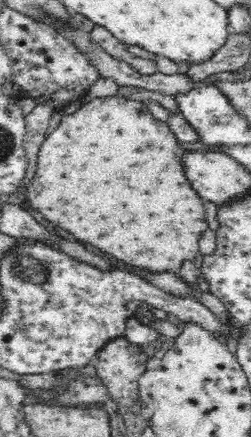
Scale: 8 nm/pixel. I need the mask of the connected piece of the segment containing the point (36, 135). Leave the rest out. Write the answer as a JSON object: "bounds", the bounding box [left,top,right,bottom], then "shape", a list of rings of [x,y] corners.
{"bounds":[20,101,53,187],"shape":[[[36,101],[36,106],[29,114],[25,116],[26,134],[23,138],[23,149],[27,160],[24,178],[20,183],[23,187],[30,182],[30,175],[36,171],[36,158],[40,150],[40,142],[44,140],[44,134],[48,132],[48,120],[53,113],[52,103]]]}

